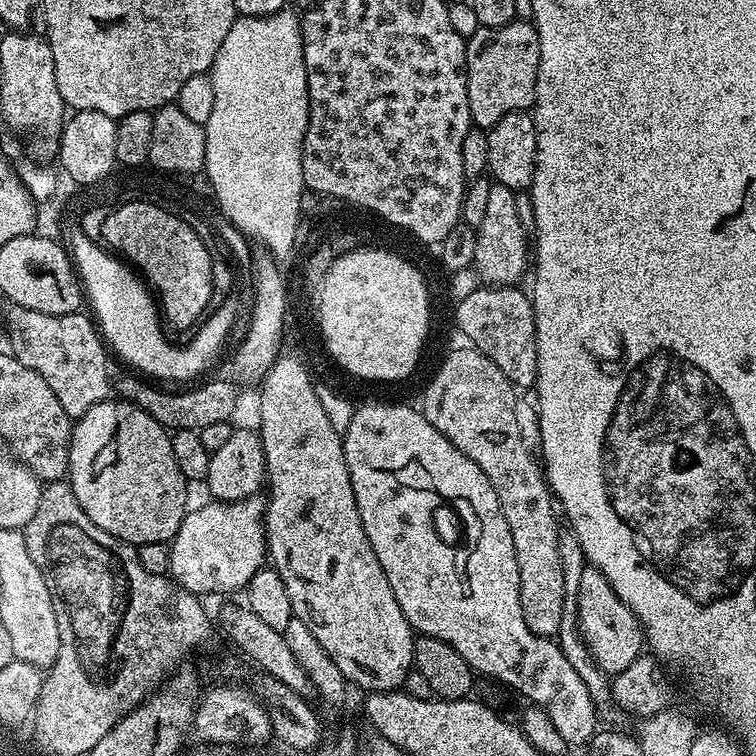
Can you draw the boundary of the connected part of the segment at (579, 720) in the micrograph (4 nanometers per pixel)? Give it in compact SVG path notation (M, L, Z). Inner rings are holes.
M548 637L544 641L544 660L540 660L540 656L528 656L528 664L540 664L540 668L532 668L532 672L544 672L544 676L532 676L532 680L536 680L536 688L532 688L532 680L528 680L528 688L520 684L521 689L518 694L523 699L529 699L531 705L546 711L557 727L558 734L562 734L563 740L569 744L569 747L580 748L587 745L598 730L596 725L598 707L591 698L588 687L570 665L557 641Z

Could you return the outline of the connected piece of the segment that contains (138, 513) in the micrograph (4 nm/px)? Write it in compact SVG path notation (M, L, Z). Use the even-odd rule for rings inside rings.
M121 398L90 406L73 423L66 480L94 526L133 546L171 541L190 508L190 484L174 462L169 429Z

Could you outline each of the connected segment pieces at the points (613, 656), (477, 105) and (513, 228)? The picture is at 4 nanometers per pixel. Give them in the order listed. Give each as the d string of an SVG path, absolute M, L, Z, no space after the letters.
M591 566L582 570L576 600L580 635L598 667L607 674L626 670L626 666L637 660L646 648L644 629L641 628L634 610L630 610L630 606L626 606L626 602L622 602L622 598L614 594L606 574Z
M517 18L512 23L497 28L479 27L477 32L466 40L468 49L466 50L466 66L464 68L468 72L470 118L477 129L490 129L498 122L502 122L502 118L506 118L506 114L522 112L535 105L540 39L536 33L536 25L527 19L524 20Z
M493 183L490 195L486 197L486 218L482 226L476 229L478 250L474 250L474 272L481 276L488 286L516 286L521 282L524 271L530 268L530 236L518 214L517 193L506 186Z

